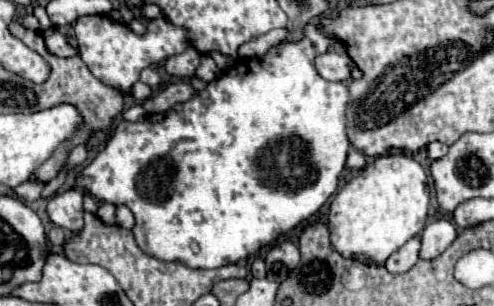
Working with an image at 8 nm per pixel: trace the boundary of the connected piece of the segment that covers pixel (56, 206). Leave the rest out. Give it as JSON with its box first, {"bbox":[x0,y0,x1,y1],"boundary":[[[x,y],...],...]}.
{"bbox":[47,189,83,233],"boundary":[[[67,189],[63,193],[57,193],[47,203],[49,219],[69,229],[71,233],[77,233],[83,227],[83,195],[77,189]]]}

